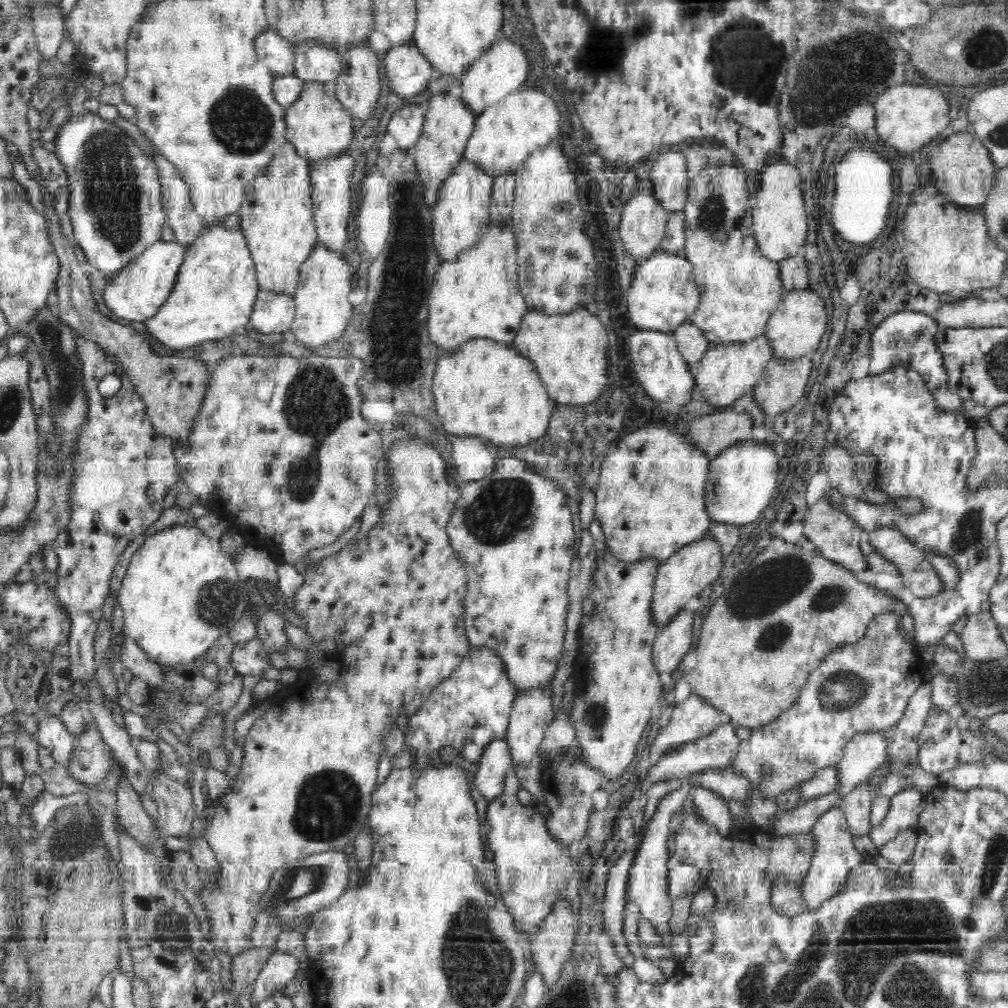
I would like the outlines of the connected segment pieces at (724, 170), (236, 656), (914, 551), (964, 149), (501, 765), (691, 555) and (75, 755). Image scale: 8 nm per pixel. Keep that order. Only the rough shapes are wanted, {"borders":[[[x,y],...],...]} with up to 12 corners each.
{"borders":[[[710,166],[682,210],[713,346],[764,335],[785,294],[746,175]],[[258,638],[235,645],[230,664],[240,674],[270,668],[269,650]],[[895,526],[868,534],[916,598],[944,588],[925,552]],[[969,128],[930,158],[948,201],[980,209],[997,167]],[[505,738],[492,740],[477,763],[473,787],[486,800],[503,793],[513,766]],[[707,534],[657,568],[651,617],[670,624],[720,577],[720,545]],[[94,722],[76,736],[73,778],[96,785],[108,778],[111,748]]]}

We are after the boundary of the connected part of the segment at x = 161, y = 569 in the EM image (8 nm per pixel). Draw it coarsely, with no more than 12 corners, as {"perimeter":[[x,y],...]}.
{"perimeter":[[194,523],[147,537],[117,594],[149,659],[194,663],[245,613]]}

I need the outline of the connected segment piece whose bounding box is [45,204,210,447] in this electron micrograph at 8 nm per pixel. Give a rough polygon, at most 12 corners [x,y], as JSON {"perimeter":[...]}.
{"perimeter":[[45,206],[59,258],[60,319],[116,356],[154,431],[188,445],[210,369],[160,356],[137,327],[96,306],[60,214]]}

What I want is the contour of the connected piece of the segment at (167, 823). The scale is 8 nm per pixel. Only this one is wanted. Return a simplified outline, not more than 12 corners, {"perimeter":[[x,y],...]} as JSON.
{"perimeter":[[168,773],[152,784],[164,836],[187,837],[195,806],[189,785]]}

